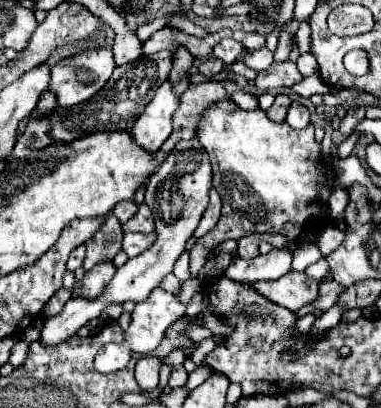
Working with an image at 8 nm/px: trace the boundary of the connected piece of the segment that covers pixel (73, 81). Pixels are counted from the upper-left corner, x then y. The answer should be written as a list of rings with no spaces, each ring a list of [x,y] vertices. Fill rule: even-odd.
[[[111,47],[81,51],[81,53],[65,59],[65,61],[61,59],[61,63],[53,65],[49,91],[55,93],[59,107],[71,107],[71,105],[83,103],[83,101],[87,101],[89,97],[93,97],[93,95],[105,85],[105,81],[111,77],[113,69],[115,69],[115,61],[113,61],[113,51],[111,51]]]

